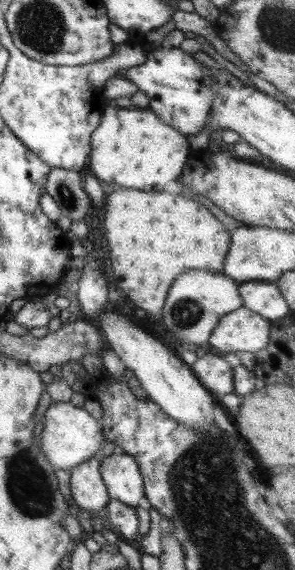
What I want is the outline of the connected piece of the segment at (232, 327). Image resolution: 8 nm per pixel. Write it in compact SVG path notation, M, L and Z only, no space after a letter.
M245 307L227 313L218 321L209 347L225 353L261 351L270 341L270 322Z

